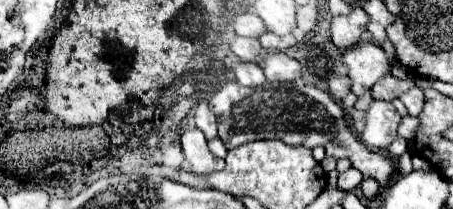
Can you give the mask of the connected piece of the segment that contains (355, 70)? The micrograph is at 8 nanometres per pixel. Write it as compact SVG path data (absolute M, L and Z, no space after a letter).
M372 42L344 50L342 60L350 70L348 76L352 80L352 92L358 96L364 94L364 90L370 90L382 76L390 74L390 62L384 50Z

